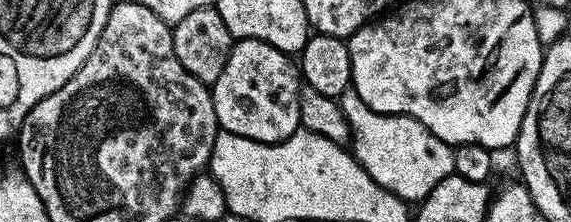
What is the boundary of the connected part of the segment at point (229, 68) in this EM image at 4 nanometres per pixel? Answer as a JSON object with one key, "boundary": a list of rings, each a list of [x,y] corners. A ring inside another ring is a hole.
{"boundary":[[[241,39],[233,42],[232,52],[226,61],[226,69],[222,69],[222,77],[218,77],[218,81],[210,87],[217,124],[232,134],[266,143],[280,143],[299,130],[302,76],[297,64],[293,60],[291,63],[288,59],[291,58],[285,52],[257,39]]]}

